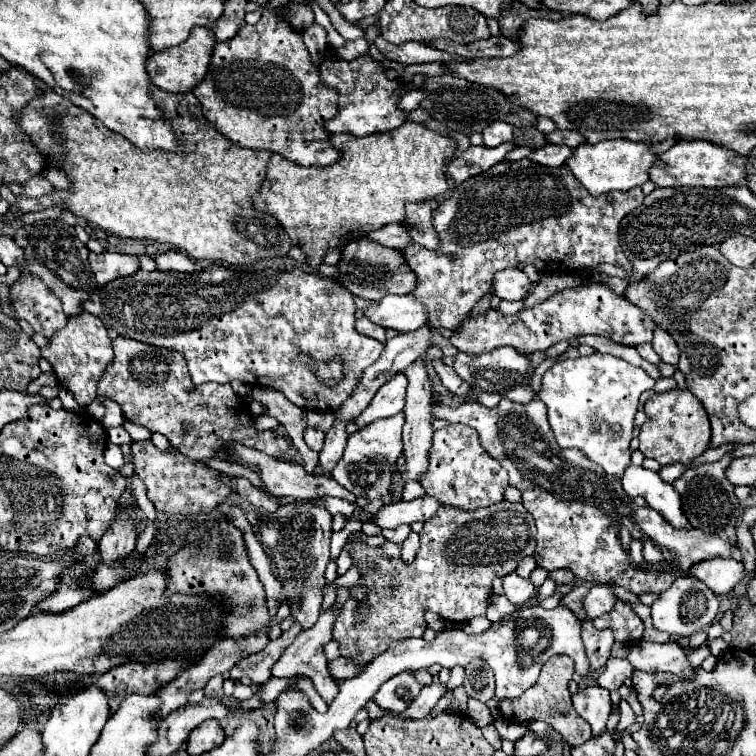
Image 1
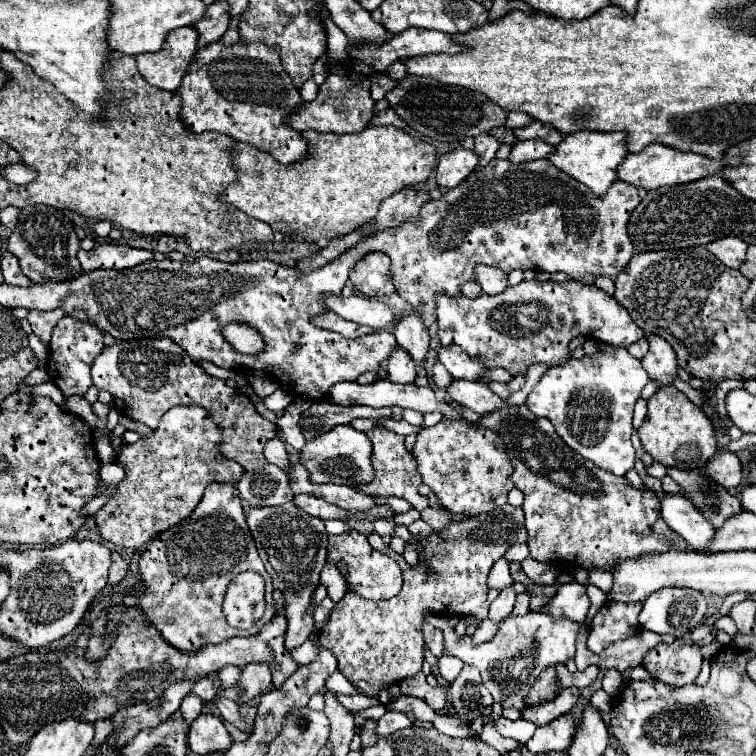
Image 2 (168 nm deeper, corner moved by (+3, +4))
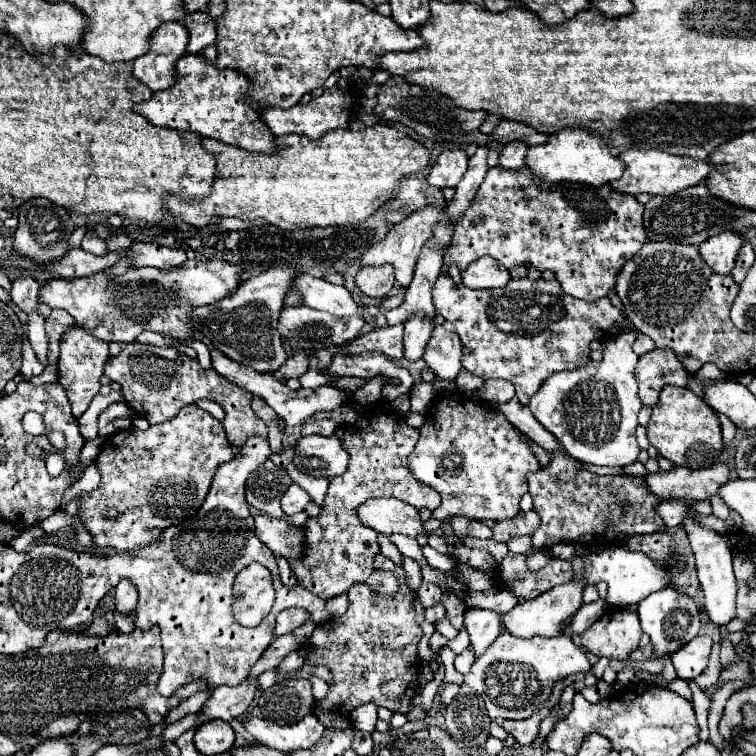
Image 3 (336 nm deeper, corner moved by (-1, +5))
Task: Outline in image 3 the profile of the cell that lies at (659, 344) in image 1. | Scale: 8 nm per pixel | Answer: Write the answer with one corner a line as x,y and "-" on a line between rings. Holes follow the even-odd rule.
651,350
639,358
635,368
639,384
639,400
643,406
655,406
663,386
687,386
687,370
669,350

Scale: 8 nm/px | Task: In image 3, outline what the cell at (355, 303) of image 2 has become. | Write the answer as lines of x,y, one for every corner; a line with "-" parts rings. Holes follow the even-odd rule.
297,274
295,284
291,284
301,296
301,304
323,310
335,316
351,316
361,314
361,308
355,304
351,292
345,286
337,286
327,282
325,278
311,274

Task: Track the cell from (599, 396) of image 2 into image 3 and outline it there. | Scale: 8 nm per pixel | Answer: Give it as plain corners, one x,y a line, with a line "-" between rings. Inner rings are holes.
625,330
609,338
603,362
591,360
585,368
553,374
529,402
533,416
563,444
571,458
583,464
621,468
637,460
639,446
635,442
635,428
641,400
633,376
637,354
631,346
635,338
635,330

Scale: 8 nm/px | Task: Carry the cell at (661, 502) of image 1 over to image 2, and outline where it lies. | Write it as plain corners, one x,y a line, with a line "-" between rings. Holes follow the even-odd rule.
665,493
661,497
661,515
663,521
675,533
679,533
695,551
707,551
707,541
713,539
715,529
703,519
703,515
699,515
699,511
691,505
689,499

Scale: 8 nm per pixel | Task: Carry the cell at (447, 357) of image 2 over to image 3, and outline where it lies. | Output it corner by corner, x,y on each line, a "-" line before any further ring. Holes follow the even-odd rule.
437,324
423,352
423,360
427,368
431,368
441,380
455,380
461,370
459,336
447,332
441,324

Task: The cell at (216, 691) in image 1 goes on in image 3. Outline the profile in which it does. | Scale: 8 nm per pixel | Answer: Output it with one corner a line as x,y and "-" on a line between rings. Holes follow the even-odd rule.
313,714
305,716
303,720
291,724
291,726
279,726
271,720
247,720
243,726
253,734
253,738
265,746
277,748
281,752
293,752
299,748
311,748
319,738
323,738
325,728
323,724
313,718

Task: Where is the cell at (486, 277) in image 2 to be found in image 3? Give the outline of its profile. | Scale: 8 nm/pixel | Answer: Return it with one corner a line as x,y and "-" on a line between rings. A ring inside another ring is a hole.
483,256
467,266
467,270
461,272
461,280
469,288
501,288
505,286
511,276
505,266
499,266
499,262

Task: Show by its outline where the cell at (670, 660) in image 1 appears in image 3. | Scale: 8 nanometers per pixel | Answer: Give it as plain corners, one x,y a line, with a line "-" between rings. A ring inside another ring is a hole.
697,636
691,642
687,642
683,648
679,648
675,654
671,654
671,662
683,680
697,678
709,662
713,640
709,636

